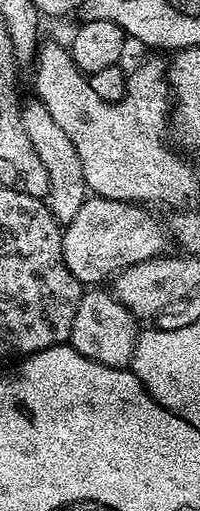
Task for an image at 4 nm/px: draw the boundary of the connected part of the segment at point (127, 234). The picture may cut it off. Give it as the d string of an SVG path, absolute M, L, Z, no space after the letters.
M96 196L86 197L78 213L62 229L64 261L77 280L85 286L99 282L143 261L160 257L167 242L169 232L142 205Z

